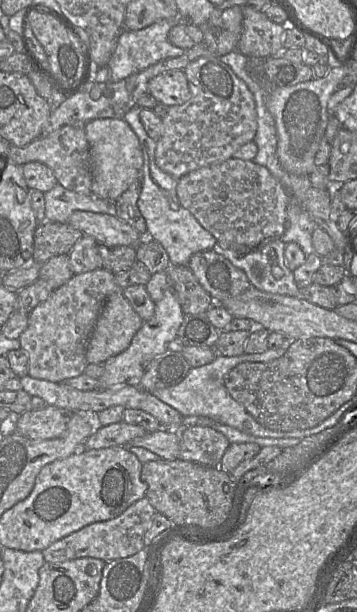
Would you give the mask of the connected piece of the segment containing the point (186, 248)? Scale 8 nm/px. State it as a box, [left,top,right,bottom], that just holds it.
[123,106,217,265]

